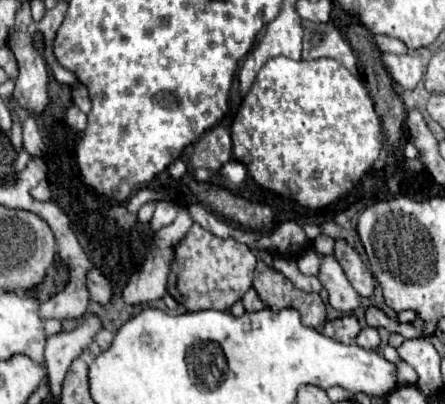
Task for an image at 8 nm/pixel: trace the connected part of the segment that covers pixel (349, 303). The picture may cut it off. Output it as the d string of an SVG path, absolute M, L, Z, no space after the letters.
M334 254L330 256L320 256L320 274L318 274L322 286L328 290L330 296L330 304L336 310L342 312L350 312L354 308L358 308L360 304L360 296L358 292L348 284L348 278L344 276L340 264L336 262Z

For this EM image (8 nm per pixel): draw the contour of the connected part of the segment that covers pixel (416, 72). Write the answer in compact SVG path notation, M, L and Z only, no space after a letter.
M382 54L382 62L392 80L402 88L416 88L424 76L424 64L414 54Z

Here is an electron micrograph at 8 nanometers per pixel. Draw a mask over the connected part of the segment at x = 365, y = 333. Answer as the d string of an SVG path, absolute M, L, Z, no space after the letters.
M366 326L366 328L358 334L356 344L362 346L362 348L366 348L366 350L376 350L376 348L380 346L380 334L378 334L378 330Z

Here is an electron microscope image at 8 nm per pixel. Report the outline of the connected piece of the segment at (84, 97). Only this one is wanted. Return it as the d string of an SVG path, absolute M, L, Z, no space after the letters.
M76 82L74 86L72 86L72 102L82 110L82 112L90 112L90 98L88 98L88 90L80 84L80 82Z

